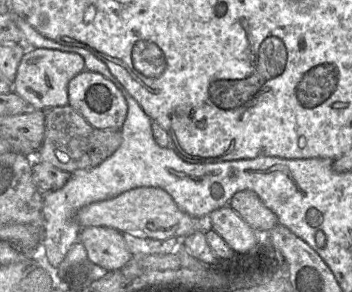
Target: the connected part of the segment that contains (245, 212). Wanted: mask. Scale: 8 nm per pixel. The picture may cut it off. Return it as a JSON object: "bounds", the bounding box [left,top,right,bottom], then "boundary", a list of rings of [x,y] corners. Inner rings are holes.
{"bounds":[228,191,278,234],"boundary":[[[253,191],[237,192],[230,199],[228,206],[260,234],[266,234],[278,224],[276,214],[266,207]]]}

